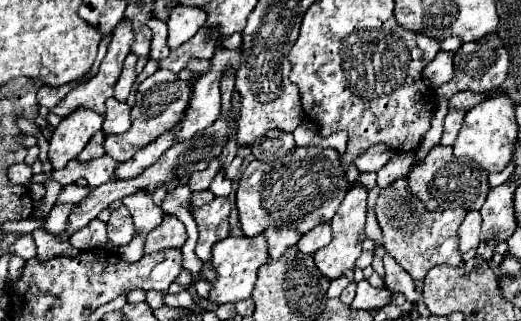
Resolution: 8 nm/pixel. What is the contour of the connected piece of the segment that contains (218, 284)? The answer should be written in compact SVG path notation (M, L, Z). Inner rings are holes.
M227 236L219 244L215 244L211 256L211 268L215 272L215 280L211 282L209 300L215 304L227 304L227 302L241 302L251 298L251 290L257 278L257 268L267 260L269 260L267 242L263 236L255 236L255 238Z

